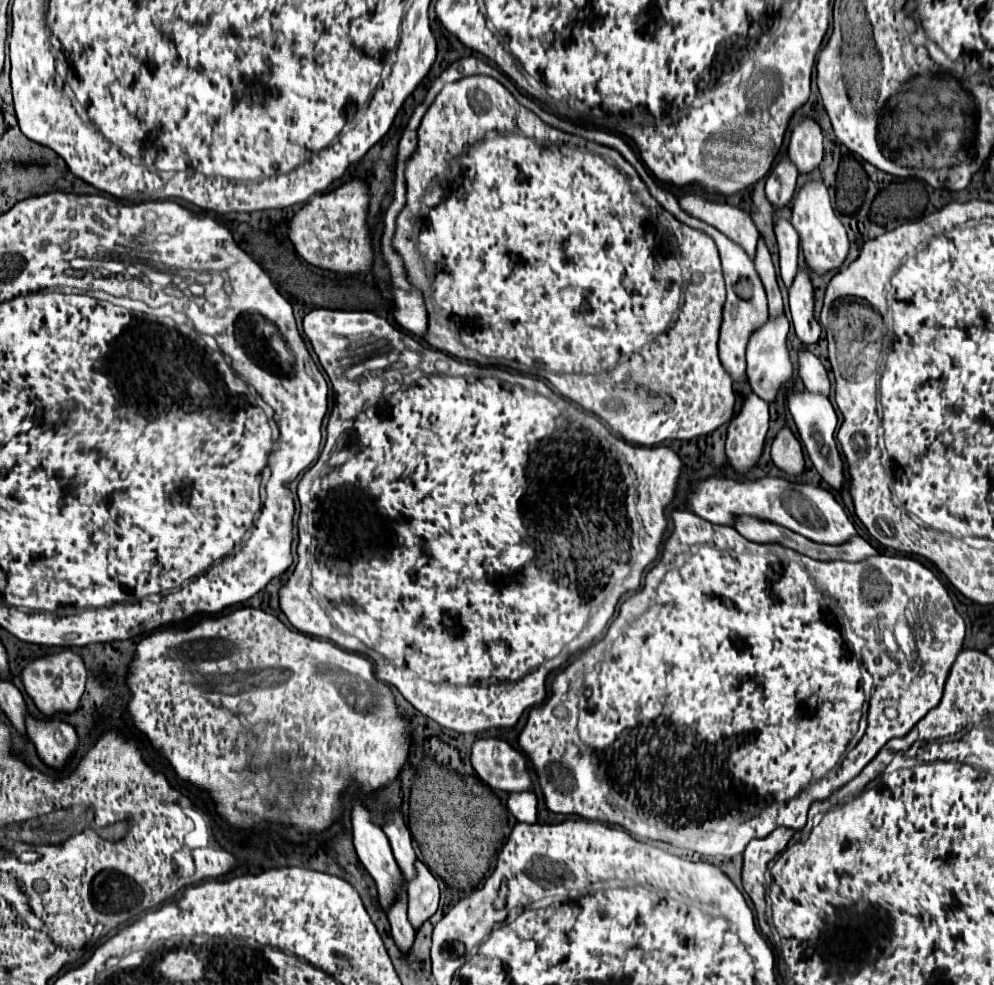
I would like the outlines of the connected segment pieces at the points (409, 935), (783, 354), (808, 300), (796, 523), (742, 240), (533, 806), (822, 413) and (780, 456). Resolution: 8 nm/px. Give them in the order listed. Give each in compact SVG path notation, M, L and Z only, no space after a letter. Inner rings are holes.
M406 892L400 894L400 900L388 910L388 920L390 920L390 926L392 926L392 938L394 938L394 944L400 948L400 952L404 956L410 954L410 948L414 944L414 928L410 926L408 918L406 918Z
M782 316L782 318L776 318L776 320L768 320L766 326L762 326L762 330L754 332L752 338L750 338L750 346L748 346L748 352L746 352L746 358L748 358L748 382L750 382L750 388L756 396L760 396L764 402L772 404L776 400L776 394L778 390L788 382L792 380L792 374L794 374L794 366L790 362L790 352L788 352L788 344L786 344L786 336L788 336L788 320Z
M808 270L798 272L798 278L794 280L794 286L788 292L790 292L790 312L796 336L804 346L818 342L820 326L814 320L814 294Z
M708 478L700 482L688 496L690 512L702 516L714 524L734 526L736 516L752 516L758 520L774 522L790 528L820 544L844 544L856 536L852 520L846 516L844 508L834 500L828 490L812 484L792 484L784 478L762 478L762 480L728 480L728 478Z
M700 194L682 196L680 208L686 210L690 216L700 218L702 222L720 230L732 242L742 246L744 252L750 256L750 260L754 260L760 234L752 222L752 218L744 210L726 206L726 204L712 204L706 198L702 198Z
M514 792L514 794L510 794L506 806L516 816L518 822L536 824L536 820L538 820L538 800L532 792Z
M794 392L788 396L788 410L796 422L796 428L798 428L798 434L800 434L800 440L814 464L814 468L818 470L820 478L834 490L842 490L844 486L844 464L842 464L842 458L840 458L840 452L838 452L838 444L834 440L834 430L836 430L836 424L838 424L838 418L836 418L836 412L830 404L830 400L818 396L818 394L808 394L808 392Z
M782 428L772 442L772 462L786 474L802 474L804 472L804 454L802 446L790 428Z

